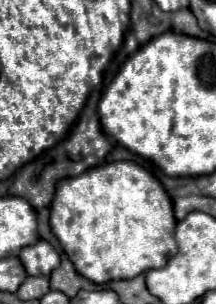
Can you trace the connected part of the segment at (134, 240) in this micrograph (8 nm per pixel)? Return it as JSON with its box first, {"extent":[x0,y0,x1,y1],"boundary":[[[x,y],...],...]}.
{"extent":[50,162,178,284],"boundary":[[[110,162],[88,168],[80,176],[62,178],[56,184],[56,194],[50,206],[50,226],[64,252],[72,260],[74,268],[94,284],[134,278],[136,274],[142,274],[146,270],[162,268],[178,252],[174,240],[176,218],[172,200],[162,184],[136,162]]]}

